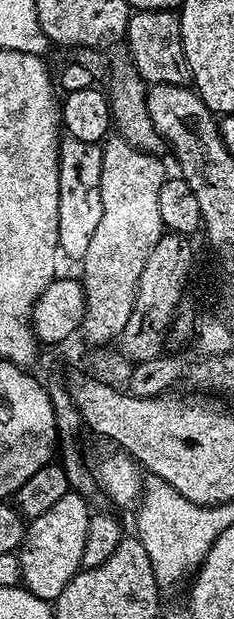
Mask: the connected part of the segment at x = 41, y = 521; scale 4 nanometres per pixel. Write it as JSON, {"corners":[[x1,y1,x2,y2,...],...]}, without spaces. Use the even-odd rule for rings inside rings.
{"corners":[[69,491,58,499,40,518,26,524,26,534,17,549,22,571,22,584,36,598,57,601,58,595,72,582,82,568,84,542,88,542,88,522,92,515,91,501,76,491]]}

